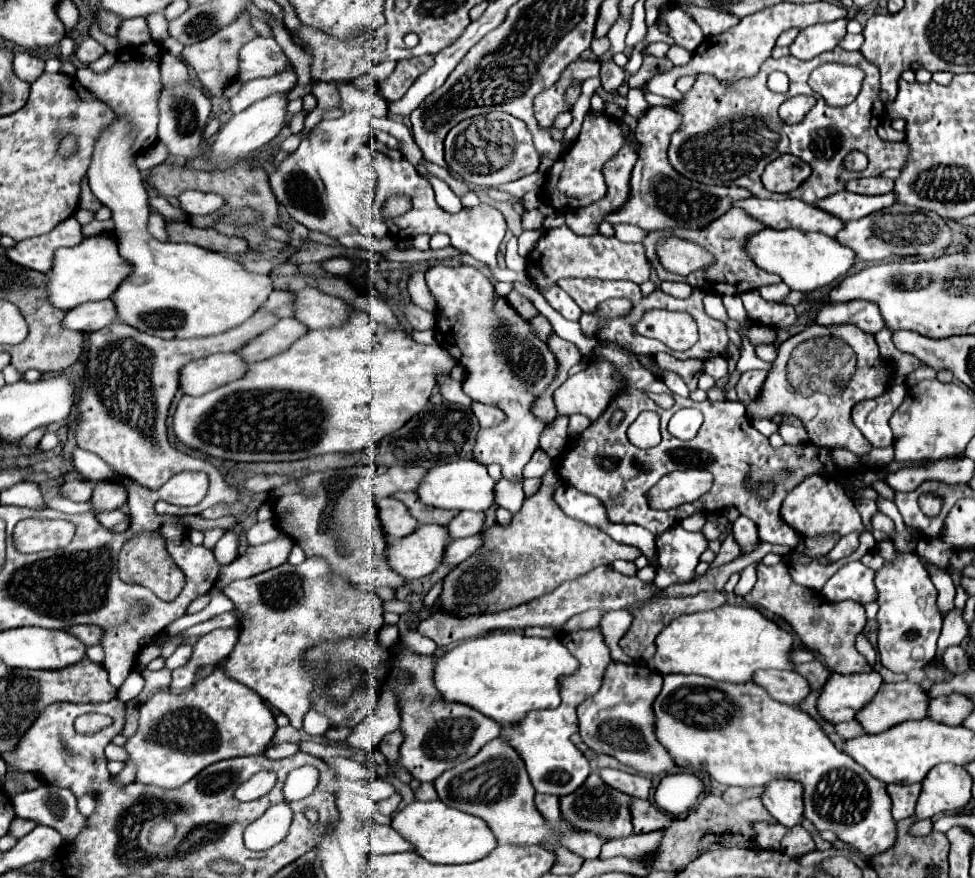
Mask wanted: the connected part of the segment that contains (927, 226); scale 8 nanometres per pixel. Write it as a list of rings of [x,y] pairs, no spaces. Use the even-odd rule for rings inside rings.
[[[893,204],[861,220],[847,222],[845,228],[837,234],[837,240],[841,240],[841,244],[845,244],[847,248],[853,248],[859,260],[869,260],[869,262],[883,262],[891,256],[917,256],[917,254],[923,258],[929,258],[941,248],[949,246],[951,228],[935,212]]]

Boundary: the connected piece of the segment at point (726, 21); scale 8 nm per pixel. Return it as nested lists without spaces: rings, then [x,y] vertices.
[[[689,4],[689,14],[697,20],[697,24],[703,28],[705,36],[713,36],[713,34],[721,34],[725,30],[729,30],[731,26],[739,24],[739,18],[727,12],[713,12],[713,10],[703,10],[697,8],[693,4]]]

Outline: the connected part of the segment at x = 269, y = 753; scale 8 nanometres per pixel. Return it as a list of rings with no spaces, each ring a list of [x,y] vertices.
[[[277,744],[277,746],[269,746],[265,750],[265,756],[269,760],[279,760],[279,758],[287,758],[287,756],[293,756],[299,752],[299,746],[297,744]]]

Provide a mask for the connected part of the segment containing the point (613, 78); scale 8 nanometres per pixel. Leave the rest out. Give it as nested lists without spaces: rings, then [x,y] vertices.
[[[613,60],[607,64],[601,64],[601,82],[607,92],[615,92],[615,88],[619,88],[623,80],[625,80],[625,72]]]

